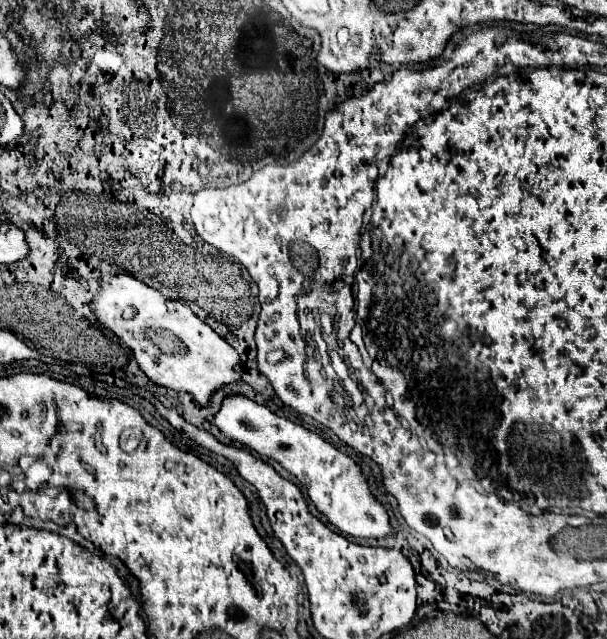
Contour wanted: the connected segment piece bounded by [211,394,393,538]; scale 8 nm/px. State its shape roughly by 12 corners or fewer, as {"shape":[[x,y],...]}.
{"shape":[[241,394],[219,432],[297,476],[353,538],[393,532],[359,466],[315,432]]}

